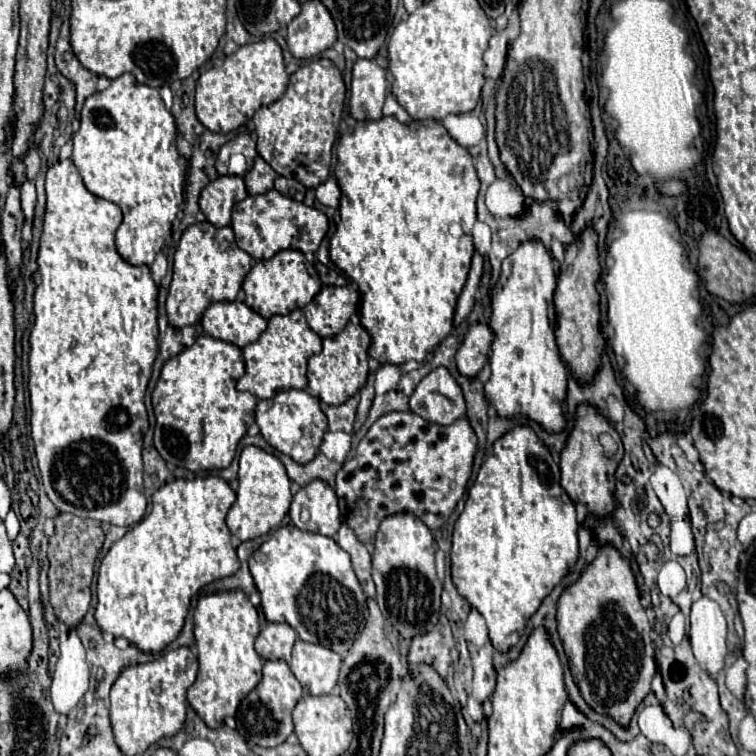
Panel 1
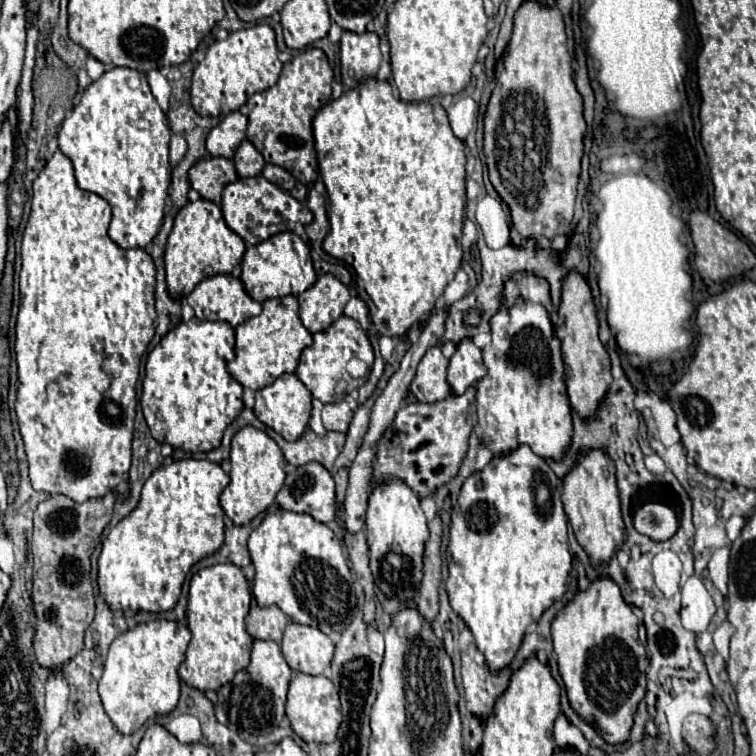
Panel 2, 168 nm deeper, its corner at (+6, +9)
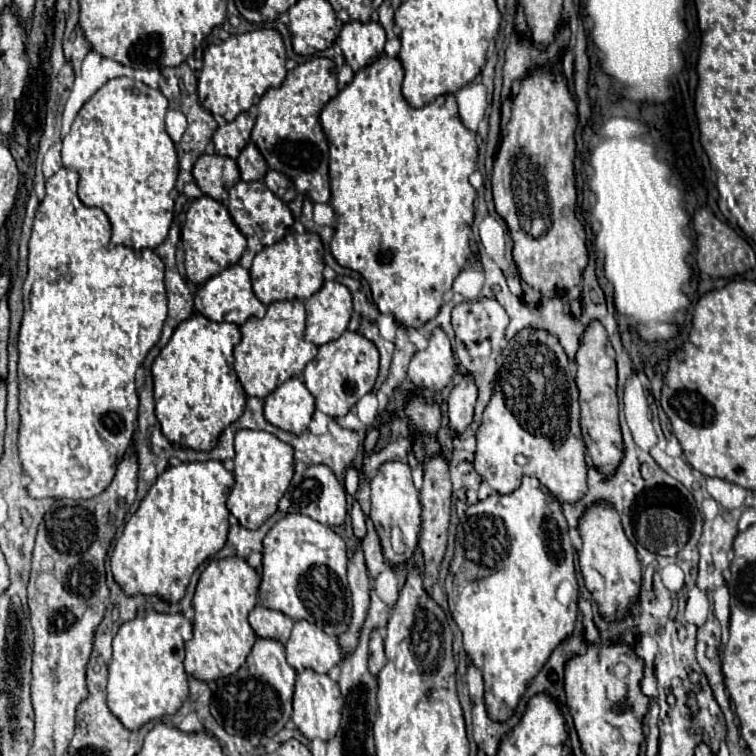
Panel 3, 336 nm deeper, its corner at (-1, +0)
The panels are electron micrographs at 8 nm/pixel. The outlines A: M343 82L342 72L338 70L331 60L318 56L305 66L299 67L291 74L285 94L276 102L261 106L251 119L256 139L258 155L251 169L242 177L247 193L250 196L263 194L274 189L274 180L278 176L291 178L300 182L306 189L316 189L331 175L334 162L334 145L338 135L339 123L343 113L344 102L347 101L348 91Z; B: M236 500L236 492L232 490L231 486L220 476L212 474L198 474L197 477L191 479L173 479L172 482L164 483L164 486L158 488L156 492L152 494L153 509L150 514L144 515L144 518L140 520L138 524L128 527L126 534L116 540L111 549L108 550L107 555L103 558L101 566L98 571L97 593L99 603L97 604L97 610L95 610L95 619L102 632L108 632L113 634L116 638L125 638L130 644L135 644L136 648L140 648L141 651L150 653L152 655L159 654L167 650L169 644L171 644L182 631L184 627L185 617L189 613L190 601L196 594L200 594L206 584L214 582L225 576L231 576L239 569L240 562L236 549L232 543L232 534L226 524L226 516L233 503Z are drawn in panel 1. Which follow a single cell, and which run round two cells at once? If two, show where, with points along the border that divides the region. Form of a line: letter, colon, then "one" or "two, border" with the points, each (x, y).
A: two, border (258, 155), (268, 165), (278, 175)
B: one

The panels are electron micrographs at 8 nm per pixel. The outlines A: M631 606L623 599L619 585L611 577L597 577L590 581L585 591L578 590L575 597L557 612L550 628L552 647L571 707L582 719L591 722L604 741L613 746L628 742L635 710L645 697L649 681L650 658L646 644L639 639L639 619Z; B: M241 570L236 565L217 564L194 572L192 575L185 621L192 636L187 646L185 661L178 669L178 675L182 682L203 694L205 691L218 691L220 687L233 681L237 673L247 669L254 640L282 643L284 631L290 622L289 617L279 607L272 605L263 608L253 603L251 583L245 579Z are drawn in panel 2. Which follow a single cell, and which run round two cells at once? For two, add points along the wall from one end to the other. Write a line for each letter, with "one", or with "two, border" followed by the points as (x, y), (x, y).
A: one
B: two, border (253, 603), (245, 618), (246, 632), (253, 640)

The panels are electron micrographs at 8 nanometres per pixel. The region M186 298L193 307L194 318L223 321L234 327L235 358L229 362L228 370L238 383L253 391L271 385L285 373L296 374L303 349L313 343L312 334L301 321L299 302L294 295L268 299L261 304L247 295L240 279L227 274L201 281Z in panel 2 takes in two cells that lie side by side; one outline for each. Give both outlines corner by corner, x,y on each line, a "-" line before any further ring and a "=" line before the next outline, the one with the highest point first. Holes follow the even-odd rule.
231,274
208,277
198,283
197,287
186,295
186,298
188,304
193,307
194,318
201,321
223,321
234,328
245,323
247,319
261,314
262,310
262,304
251,299
241,280
=
294,295
268,299
262,304
261,314
237,325
235,358
228,364
229,373
243,387
258,391
274,383
285,373
296,374
303,349
313,343
312,334
300,318
300,307

